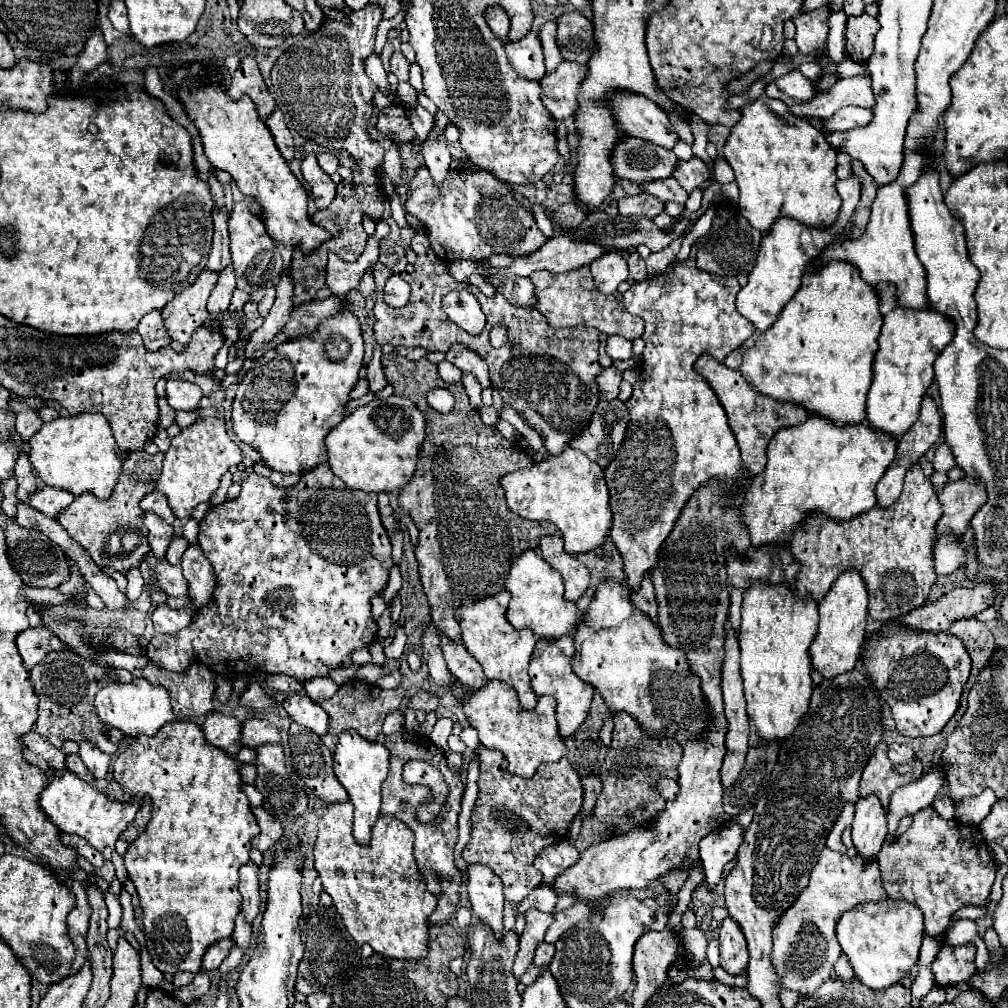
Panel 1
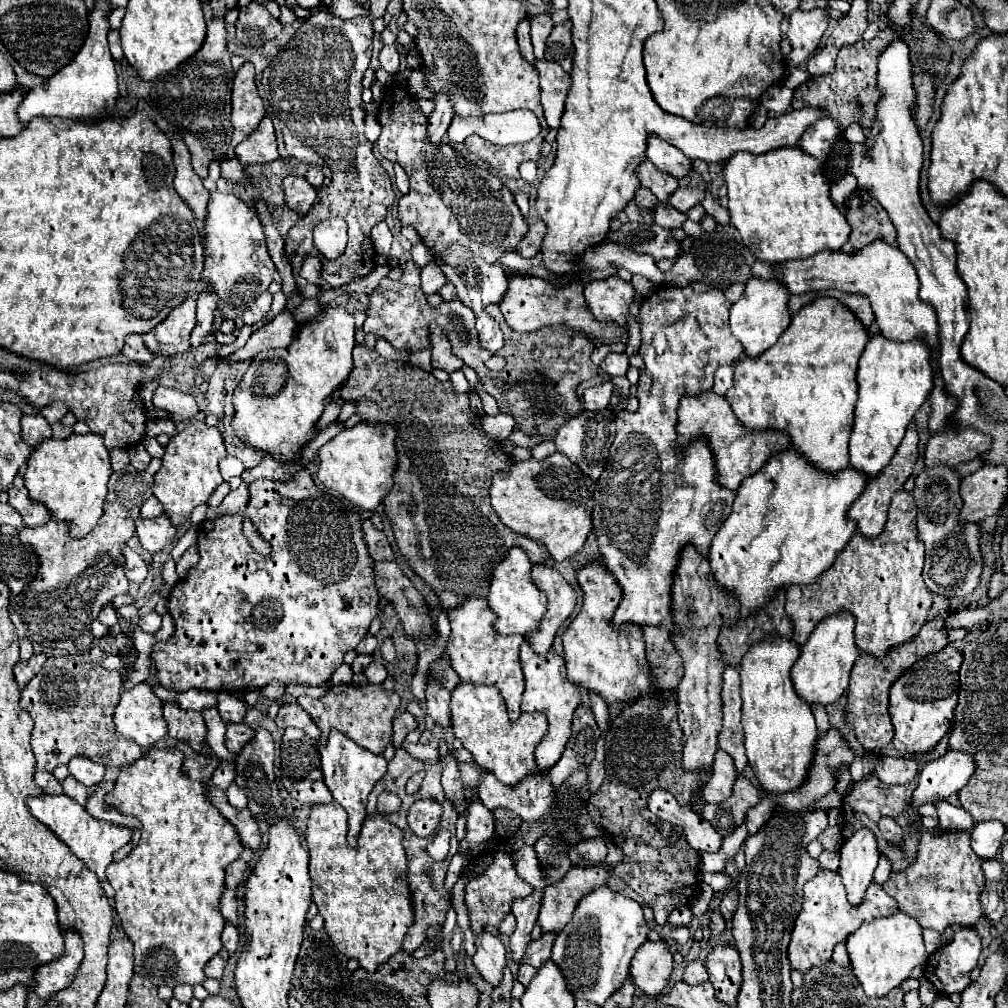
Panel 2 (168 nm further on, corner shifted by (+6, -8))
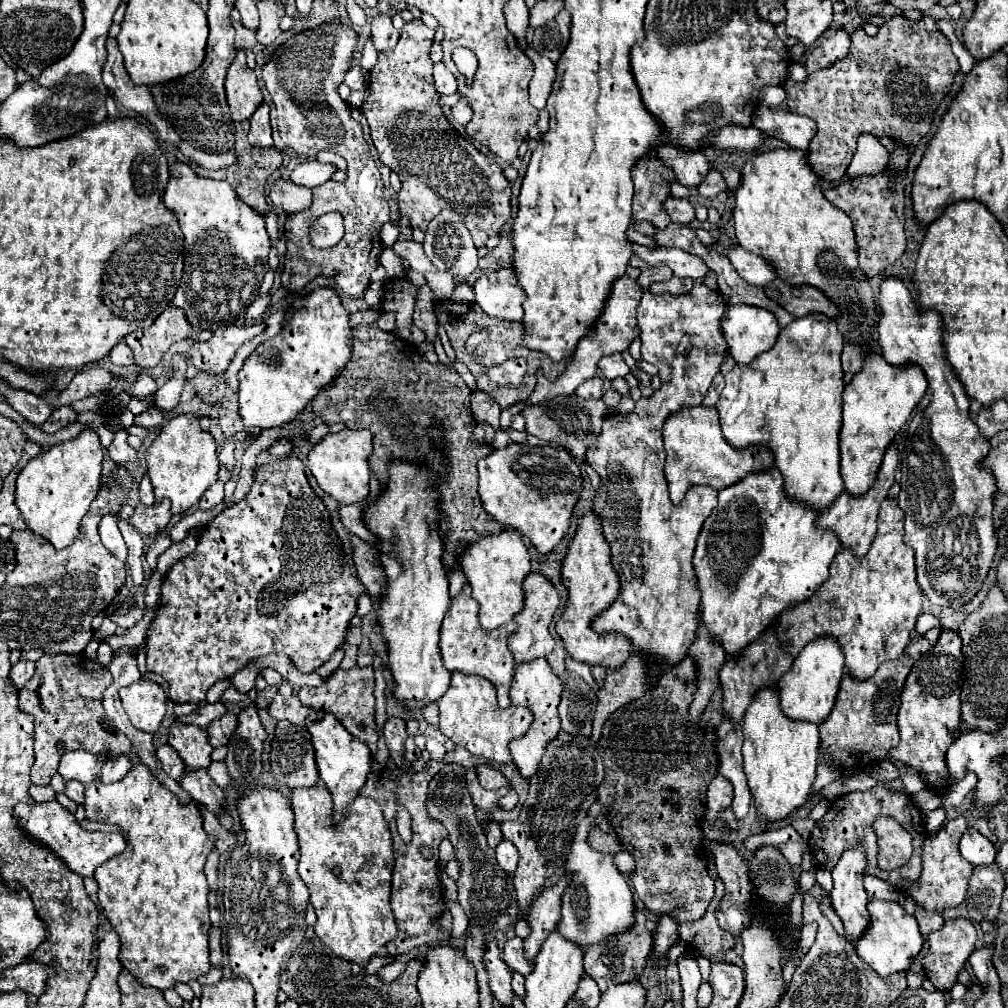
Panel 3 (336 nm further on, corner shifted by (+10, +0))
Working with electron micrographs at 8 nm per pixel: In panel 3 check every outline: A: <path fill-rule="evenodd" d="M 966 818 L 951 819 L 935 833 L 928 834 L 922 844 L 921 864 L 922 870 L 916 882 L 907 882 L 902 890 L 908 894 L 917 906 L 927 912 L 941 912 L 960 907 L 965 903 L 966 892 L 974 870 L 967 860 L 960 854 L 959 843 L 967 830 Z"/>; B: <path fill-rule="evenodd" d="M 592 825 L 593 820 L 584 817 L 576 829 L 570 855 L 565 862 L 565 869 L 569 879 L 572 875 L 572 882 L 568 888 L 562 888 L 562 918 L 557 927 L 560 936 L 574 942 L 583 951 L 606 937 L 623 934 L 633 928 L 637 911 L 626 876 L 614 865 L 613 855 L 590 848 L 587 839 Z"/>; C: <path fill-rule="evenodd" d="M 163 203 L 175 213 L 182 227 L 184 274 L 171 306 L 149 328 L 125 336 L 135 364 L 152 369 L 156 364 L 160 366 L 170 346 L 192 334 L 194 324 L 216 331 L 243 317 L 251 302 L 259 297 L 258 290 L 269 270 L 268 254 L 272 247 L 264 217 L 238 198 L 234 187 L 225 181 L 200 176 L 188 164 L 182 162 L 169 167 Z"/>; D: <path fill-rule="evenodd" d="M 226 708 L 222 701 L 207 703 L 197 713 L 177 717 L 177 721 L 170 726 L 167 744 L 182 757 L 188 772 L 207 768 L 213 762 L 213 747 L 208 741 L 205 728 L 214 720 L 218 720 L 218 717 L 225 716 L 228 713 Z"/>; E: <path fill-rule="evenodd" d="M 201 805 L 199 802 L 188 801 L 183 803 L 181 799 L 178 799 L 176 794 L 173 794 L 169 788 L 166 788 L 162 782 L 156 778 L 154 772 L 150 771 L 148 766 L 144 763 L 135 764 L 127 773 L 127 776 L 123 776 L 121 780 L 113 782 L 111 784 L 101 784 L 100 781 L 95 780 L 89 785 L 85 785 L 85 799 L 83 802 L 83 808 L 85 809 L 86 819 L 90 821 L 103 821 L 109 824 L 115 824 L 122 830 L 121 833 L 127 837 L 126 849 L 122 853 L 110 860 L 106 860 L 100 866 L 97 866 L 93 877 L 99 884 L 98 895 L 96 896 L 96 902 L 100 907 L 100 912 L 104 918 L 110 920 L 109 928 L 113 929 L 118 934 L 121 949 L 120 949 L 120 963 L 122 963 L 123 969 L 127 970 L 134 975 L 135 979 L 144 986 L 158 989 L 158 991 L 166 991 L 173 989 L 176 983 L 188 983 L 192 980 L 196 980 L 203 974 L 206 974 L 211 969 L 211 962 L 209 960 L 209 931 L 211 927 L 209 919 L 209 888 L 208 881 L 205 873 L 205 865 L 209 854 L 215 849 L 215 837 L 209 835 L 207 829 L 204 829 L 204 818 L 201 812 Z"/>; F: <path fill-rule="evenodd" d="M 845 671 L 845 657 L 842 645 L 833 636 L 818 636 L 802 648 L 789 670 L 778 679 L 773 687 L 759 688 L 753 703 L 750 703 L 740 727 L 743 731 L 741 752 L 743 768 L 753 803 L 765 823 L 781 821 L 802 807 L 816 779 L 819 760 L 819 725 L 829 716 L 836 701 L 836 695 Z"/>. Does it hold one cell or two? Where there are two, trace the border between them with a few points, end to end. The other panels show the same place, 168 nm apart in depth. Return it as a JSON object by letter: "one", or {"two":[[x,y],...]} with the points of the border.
{"A":"one","B":"one","C":{"two":[[171,306],[177,306],[193,324]]},"D":{"two":[[177,721],[193,723],[204,729]]},"E":"one","F":{"two":[[777,685],[779,709],[784,714],[797,721],[815,722],[818,725]]}}

